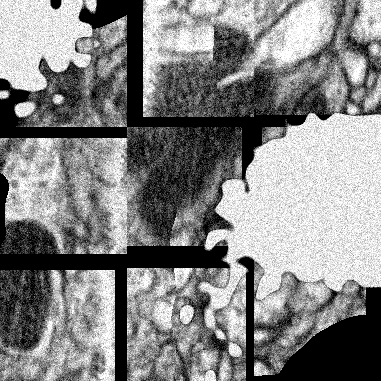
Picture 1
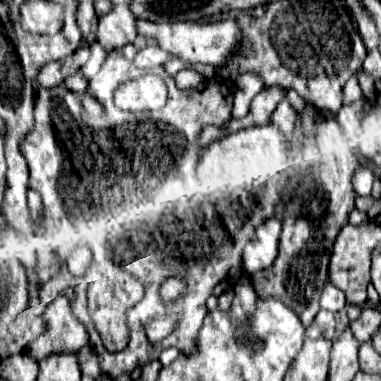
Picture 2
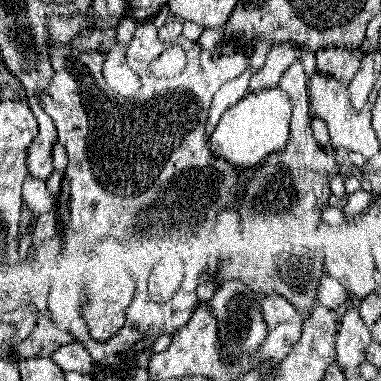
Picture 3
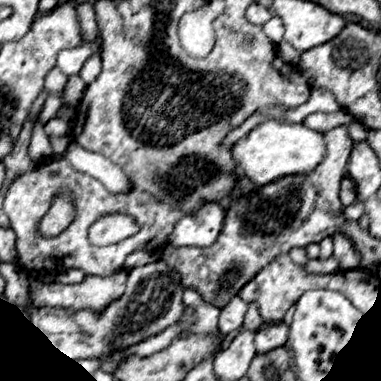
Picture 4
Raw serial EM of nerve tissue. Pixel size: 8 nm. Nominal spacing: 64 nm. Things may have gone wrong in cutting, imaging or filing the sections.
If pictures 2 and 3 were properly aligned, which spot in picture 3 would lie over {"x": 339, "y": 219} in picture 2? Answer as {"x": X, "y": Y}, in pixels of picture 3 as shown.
{"x": 314, "y": 215}

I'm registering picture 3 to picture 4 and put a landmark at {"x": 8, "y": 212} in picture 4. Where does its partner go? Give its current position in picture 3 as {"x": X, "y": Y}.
{"x": 61, "y": 329}

